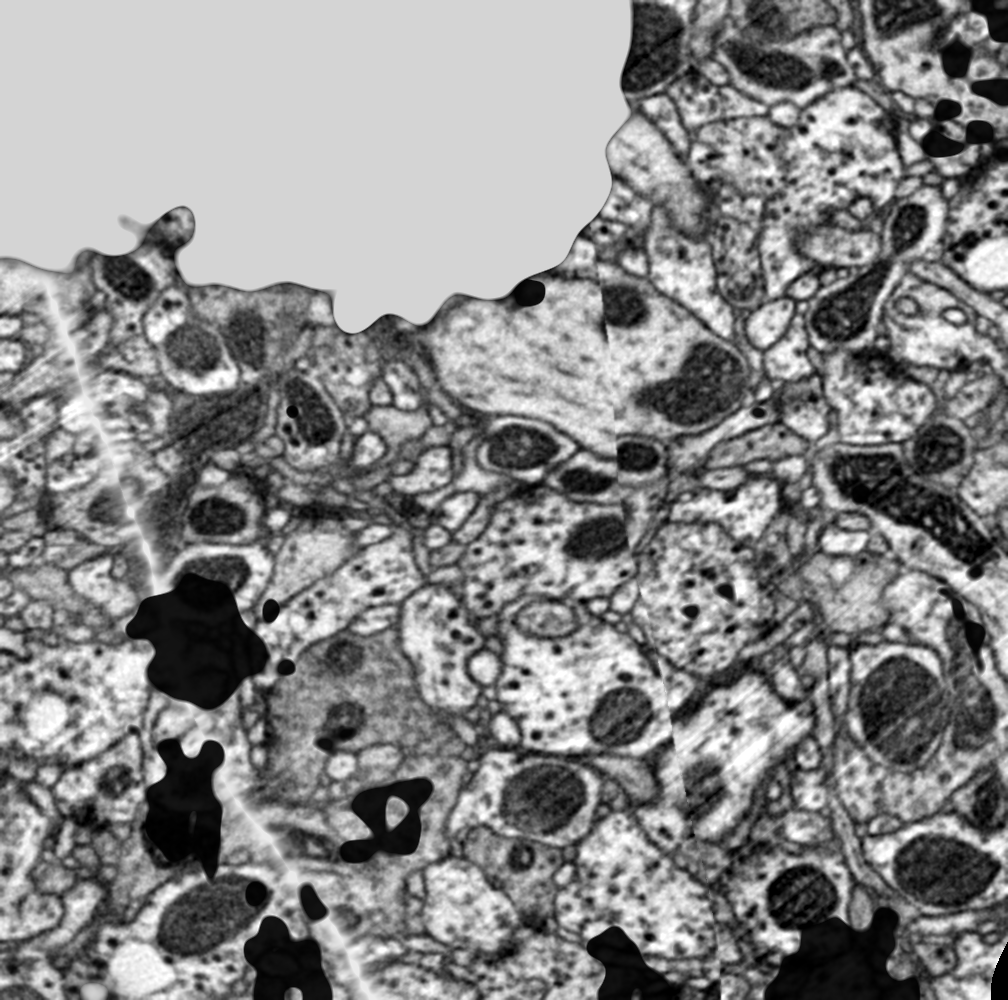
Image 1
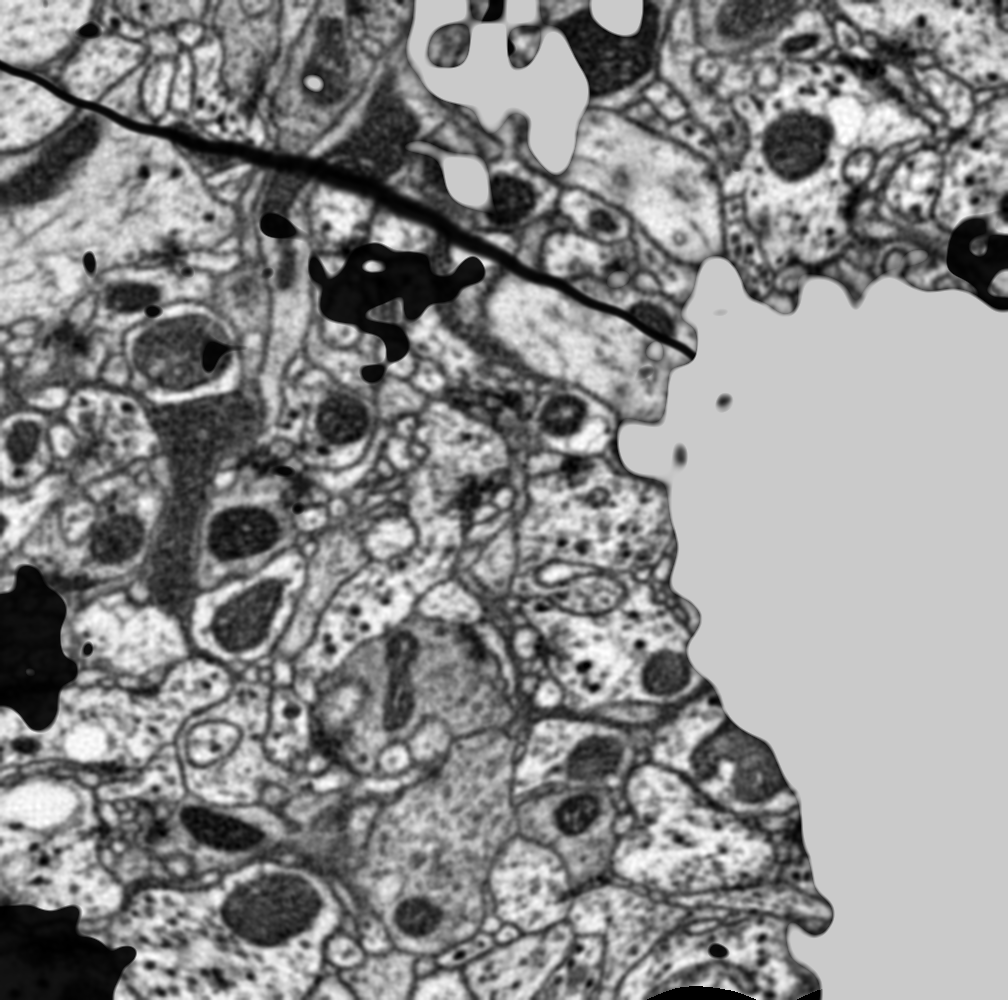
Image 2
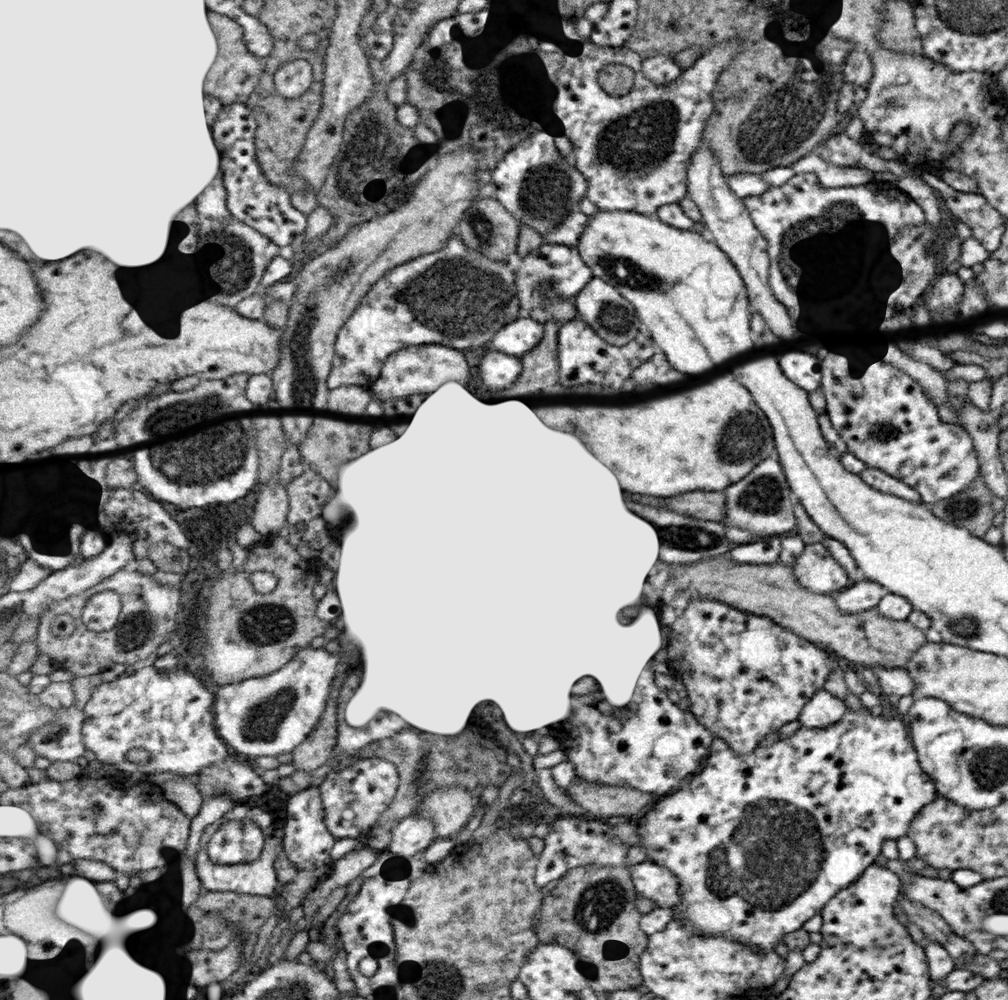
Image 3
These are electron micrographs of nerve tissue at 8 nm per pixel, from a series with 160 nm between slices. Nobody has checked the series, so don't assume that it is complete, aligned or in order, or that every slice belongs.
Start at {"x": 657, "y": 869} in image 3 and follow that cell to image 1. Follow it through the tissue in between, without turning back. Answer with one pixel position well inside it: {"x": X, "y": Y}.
{"x": 624, "y": 894}

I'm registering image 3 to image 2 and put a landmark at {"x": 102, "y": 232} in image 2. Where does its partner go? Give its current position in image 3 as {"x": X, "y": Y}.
{"x": 120, "y": 350}

